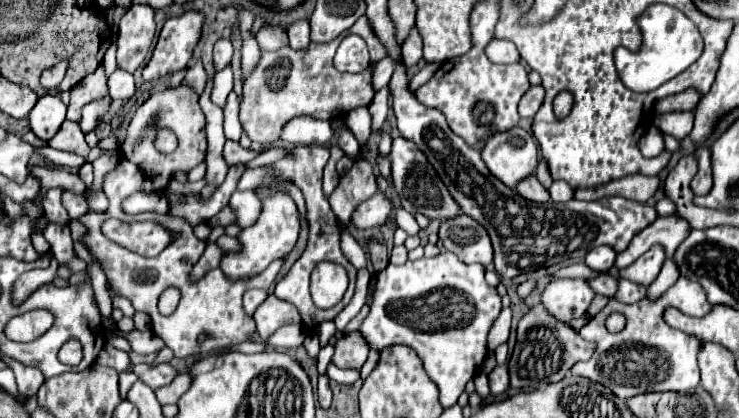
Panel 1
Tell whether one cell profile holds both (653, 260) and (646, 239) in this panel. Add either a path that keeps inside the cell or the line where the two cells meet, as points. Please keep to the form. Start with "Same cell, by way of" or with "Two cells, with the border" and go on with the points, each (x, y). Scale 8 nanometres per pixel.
Two cells, with the border (619, 269), (628, 268), (656, 245), (663, 247), (666, 259)

